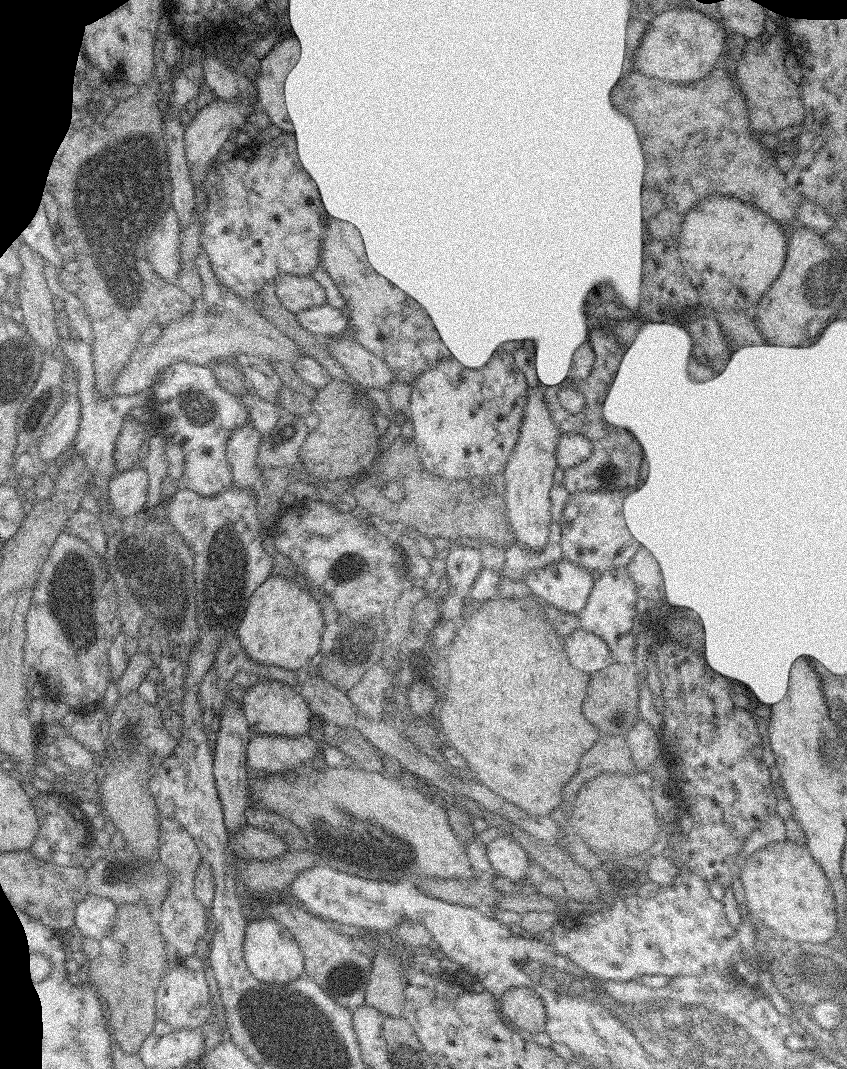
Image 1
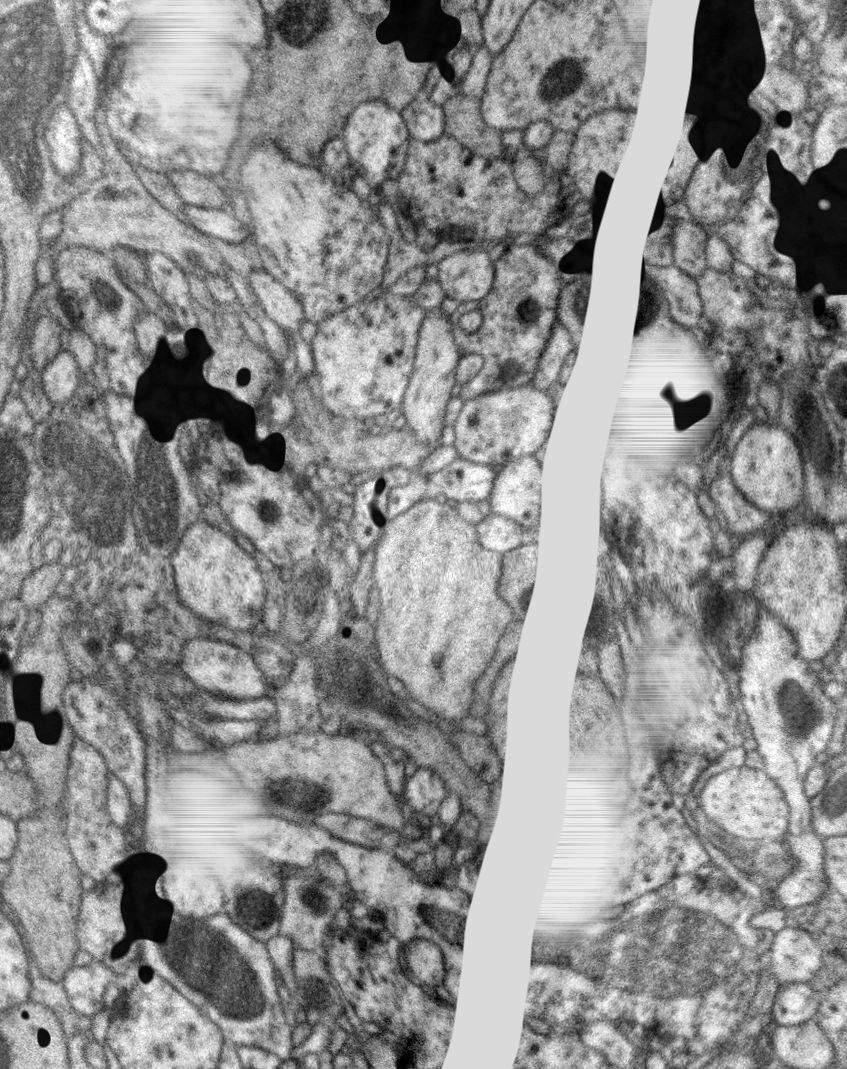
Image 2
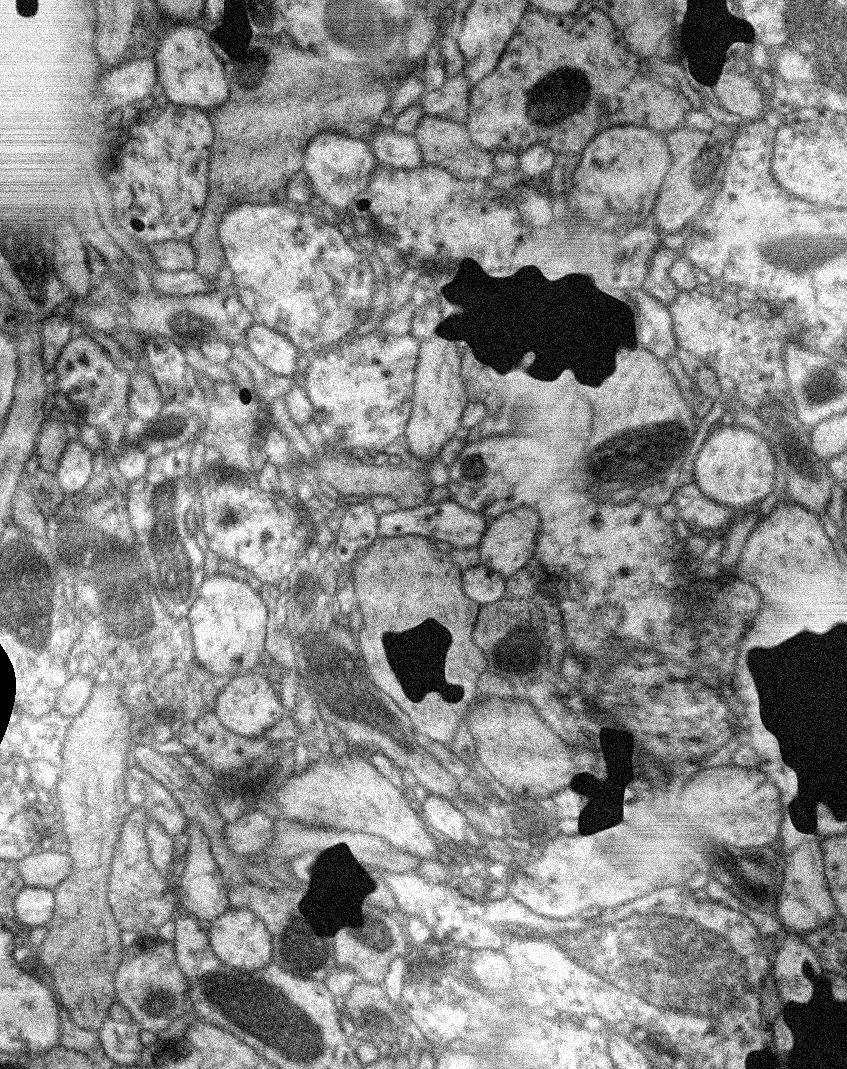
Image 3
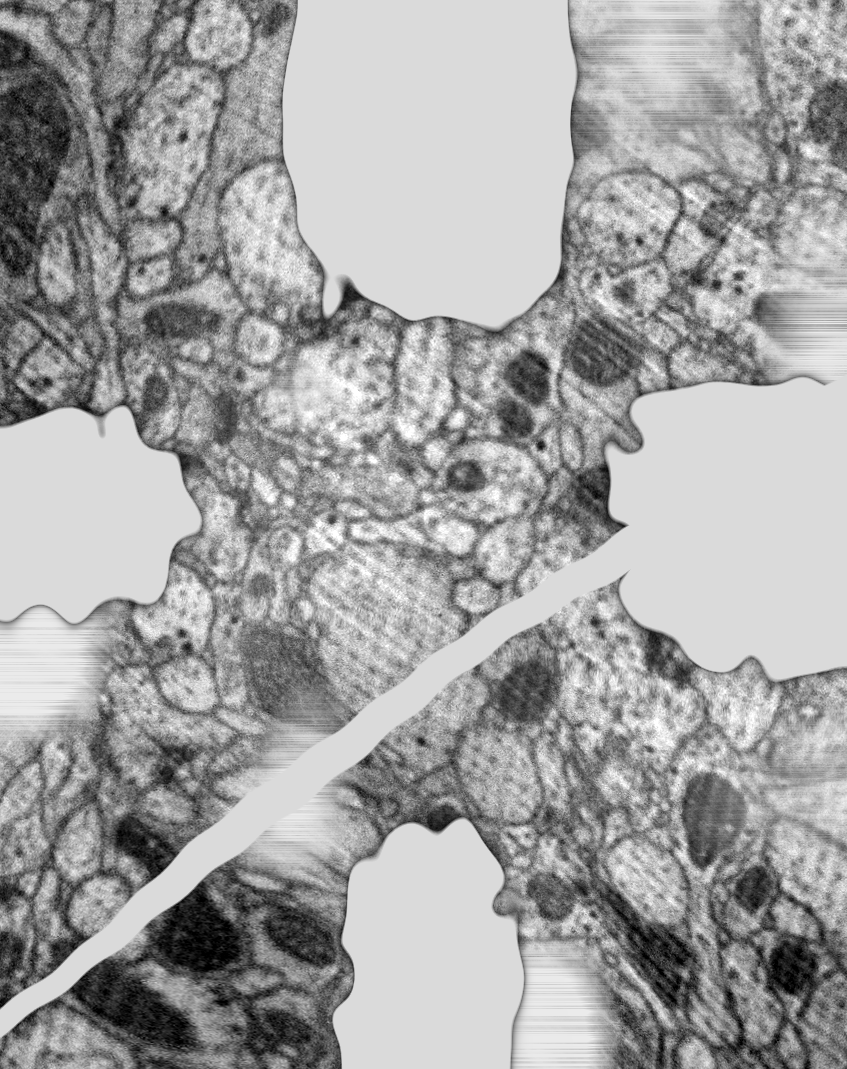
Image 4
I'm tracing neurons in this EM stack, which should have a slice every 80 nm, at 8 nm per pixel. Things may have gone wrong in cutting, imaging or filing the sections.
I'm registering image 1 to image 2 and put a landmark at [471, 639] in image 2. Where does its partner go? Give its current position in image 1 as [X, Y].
[551, 748]

